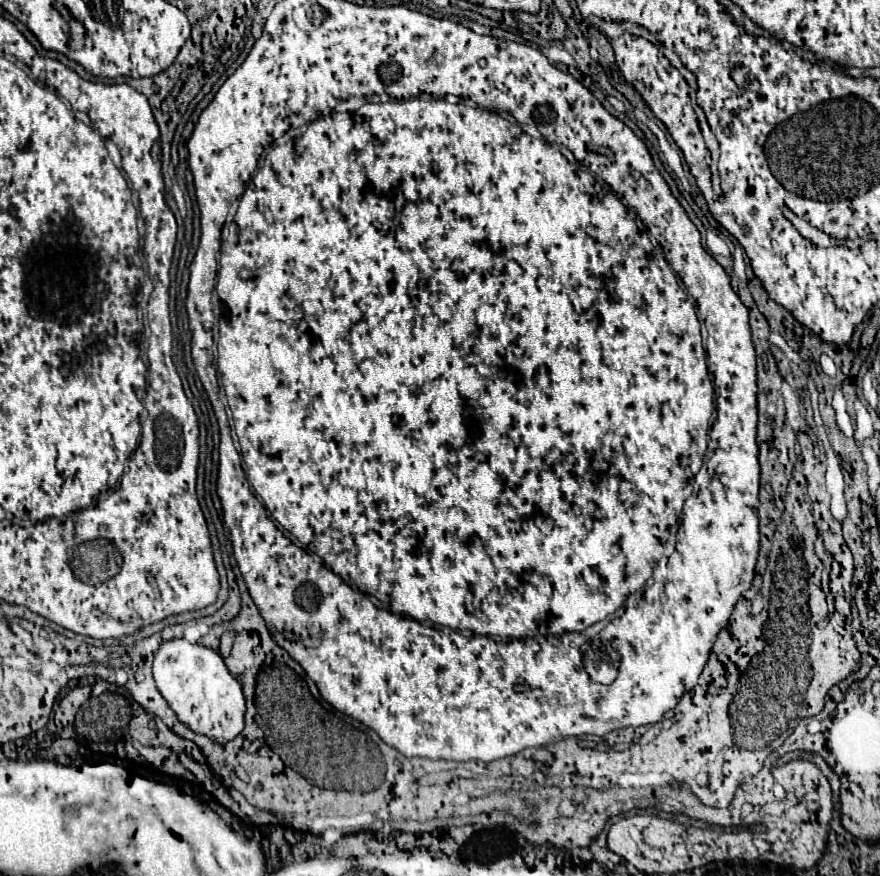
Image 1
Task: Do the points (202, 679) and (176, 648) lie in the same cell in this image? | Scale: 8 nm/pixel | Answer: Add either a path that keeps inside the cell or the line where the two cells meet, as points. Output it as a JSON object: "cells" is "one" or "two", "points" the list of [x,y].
{"cells":"one","points":[[187,661]]}

